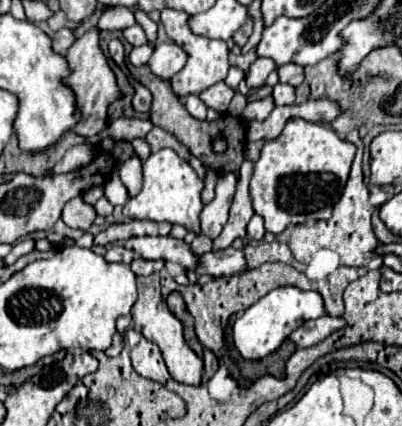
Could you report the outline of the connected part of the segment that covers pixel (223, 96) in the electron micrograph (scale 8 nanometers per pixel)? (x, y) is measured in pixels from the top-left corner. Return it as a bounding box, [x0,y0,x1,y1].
[199,82,235,114]

